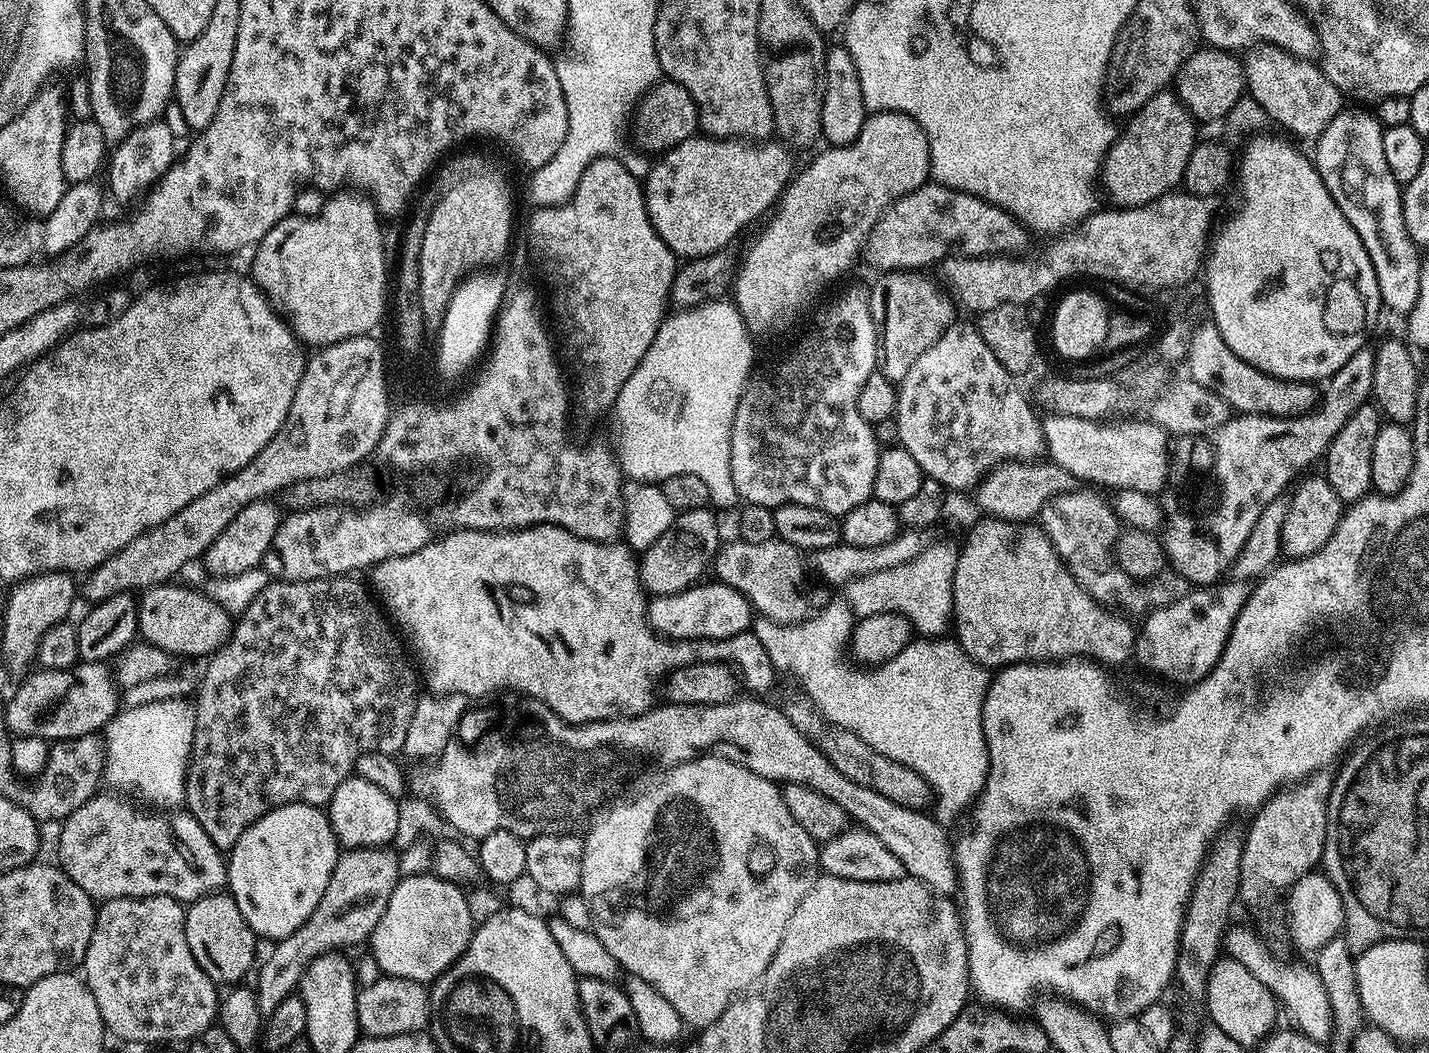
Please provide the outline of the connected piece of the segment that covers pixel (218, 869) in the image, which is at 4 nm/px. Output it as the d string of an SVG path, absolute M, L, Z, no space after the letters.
M103 792L78 806L78 810L74 810L74 814L59 825L60 841L56 844L56 852L60 855L59 867L74 883L82 886L93 901L117 900L127 896L169 896L181 902L191 902L225 887L228 879L225 857L221 849L210 842L210 834L206 834L206 830L202 830L200 823L190 814L185 815L184 824L176 814L151 816L135 808L127 795Z

